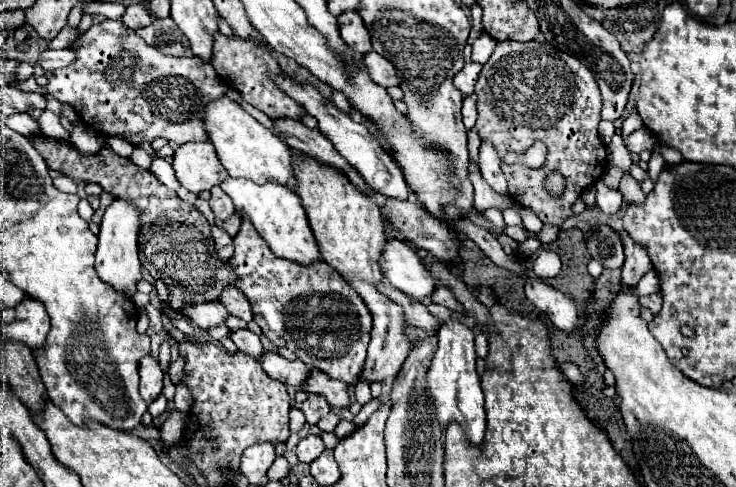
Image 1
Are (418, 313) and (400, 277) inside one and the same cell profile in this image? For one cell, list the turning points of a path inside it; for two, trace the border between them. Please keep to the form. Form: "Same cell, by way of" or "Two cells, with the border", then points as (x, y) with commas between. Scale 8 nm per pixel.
Two cells, with the border (388, 282), (392, 286), (395, 286), (398, 290), (404, 292), (404, 294), (410, 296), (410, 298), (420, 301)

